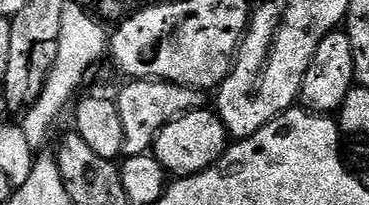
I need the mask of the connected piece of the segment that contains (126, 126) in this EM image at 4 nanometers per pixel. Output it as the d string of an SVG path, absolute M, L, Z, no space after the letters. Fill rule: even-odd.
M132 79L124 82L115 99L121 113L121 133L123 134L123 155L145 155L152 150L157 133L177 117L204 106L204 92L194 87L182 87L167 83L163 79Z

